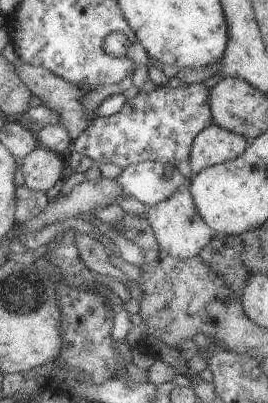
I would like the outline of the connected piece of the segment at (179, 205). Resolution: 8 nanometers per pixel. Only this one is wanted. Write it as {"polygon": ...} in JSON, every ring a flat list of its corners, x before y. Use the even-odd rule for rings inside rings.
{"polygon":[[180,188,176,194,166,198,154,206,146,207,144,217,148,220,149,228,152,230,156,243,161,251,174,259,188,260,210,242,215,233,204,224,202,218,197,214,189,188]]}

